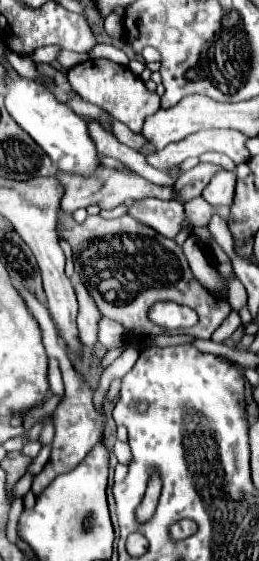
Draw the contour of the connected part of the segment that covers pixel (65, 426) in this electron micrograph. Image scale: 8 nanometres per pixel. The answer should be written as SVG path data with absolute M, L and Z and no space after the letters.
M18 285L18 291L22 293L28 309L34 315L34 319L38 319L38 325L42 329L42 341L44 341L44 347L48 351L48 357L58 359L60 371L62 371L62 379L64 379L64 387L66 387L66 395L58 403L56 411L54 411L54 441L52 441L50 459L48 459L46 467L42 469L42 473L36 475L34 481L32 481L32 493L34 495L40 495L56 475L66 473L66 471L72 471L88 455L88 451L92 449L92 445L100 441L102 431L104 431L104 425L106 425L106 415L104 413L98 413L94 409L94 405L92 405L92 389L84 383L82 375L72 367L72 363L70 363L70 359L66 355L66 349L58 343L58 333L56 333L56 327L54 327L54 323L52 323L52 319L48 315L48 309L42 303L38 303L38 299L34 295L30 295L24 287Z

